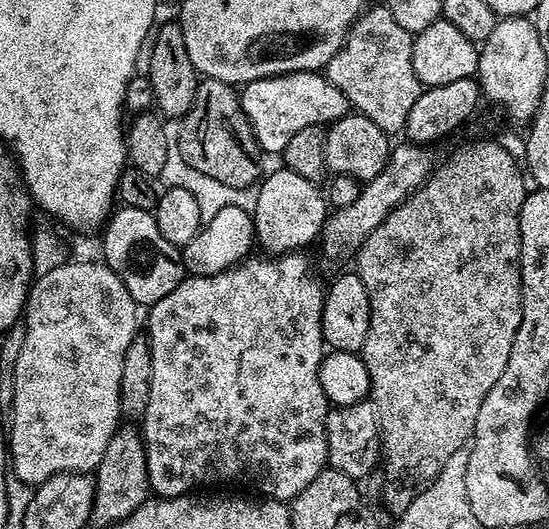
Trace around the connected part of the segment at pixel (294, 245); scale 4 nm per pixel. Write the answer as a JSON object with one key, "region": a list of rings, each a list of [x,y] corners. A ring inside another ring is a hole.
{"region":[[[279,167],[276,173],[271,173],[258,182],[257,190],[259,194],[255,197],[255,209],[253,208],[253,218],[255,223],[255,238],[258,248],[267,255],[282,255],[292,251],[303,251],[308,247],[311,240],[318,238],[323,232],[323,224],[327,222],[329,216],[329,206],[324,190],[318,184],[309,179],[301,179],[301,175],[296,175],[294,171],[289,171],[285,167]]]}

